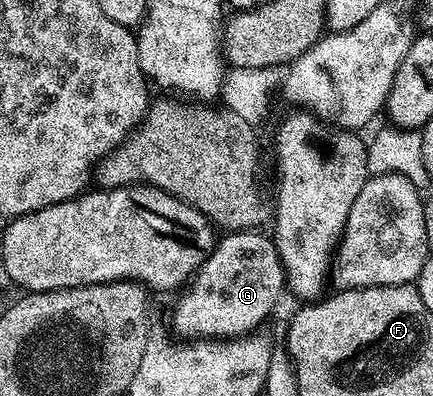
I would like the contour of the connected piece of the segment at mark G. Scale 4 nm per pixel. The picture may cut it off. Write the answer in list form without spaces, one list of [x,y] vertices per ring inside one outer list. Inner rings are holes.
[[[260,232],[225,233],[208,253],[207,260],[179,295],[180,303],[172,314],[177,330],[184,333],[181,335],[205,336],[210,340],[244,336],[275,308],[280,293],[286,290],[284,269],[275,241],[269,235],[267,238],[256,233]]]

